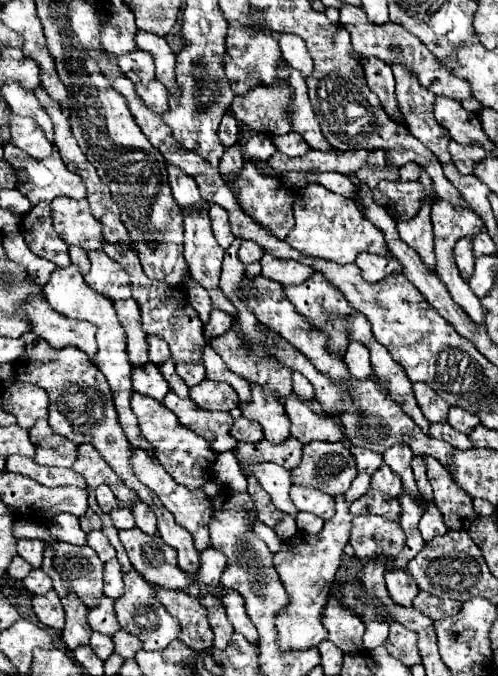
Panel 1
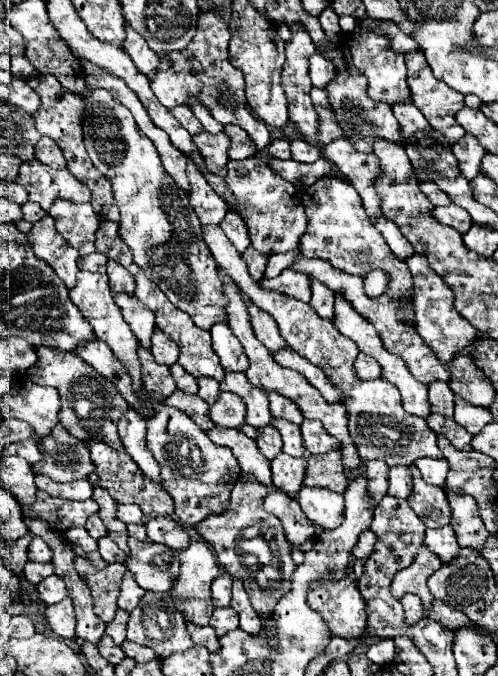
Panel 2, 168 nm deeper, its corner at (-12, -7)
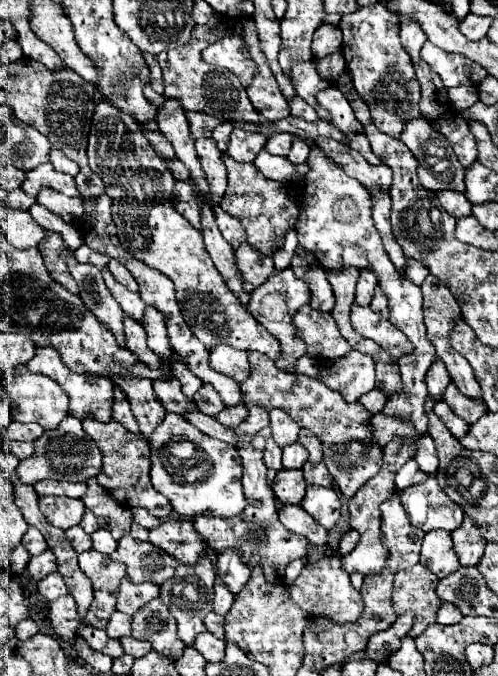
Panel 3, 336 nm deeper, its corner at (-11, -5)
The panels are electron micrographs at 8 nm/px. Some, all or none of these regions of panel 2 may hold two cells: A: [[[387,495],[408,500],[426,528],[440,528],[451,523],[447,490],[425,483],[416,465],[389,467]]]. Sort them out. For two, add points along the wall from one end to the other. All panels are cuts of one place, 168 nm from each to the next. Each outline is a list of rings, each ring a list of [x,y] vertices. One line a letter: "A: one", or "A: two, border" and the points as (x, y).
A: two, border (409, 466), (412, 488), (407, 499)

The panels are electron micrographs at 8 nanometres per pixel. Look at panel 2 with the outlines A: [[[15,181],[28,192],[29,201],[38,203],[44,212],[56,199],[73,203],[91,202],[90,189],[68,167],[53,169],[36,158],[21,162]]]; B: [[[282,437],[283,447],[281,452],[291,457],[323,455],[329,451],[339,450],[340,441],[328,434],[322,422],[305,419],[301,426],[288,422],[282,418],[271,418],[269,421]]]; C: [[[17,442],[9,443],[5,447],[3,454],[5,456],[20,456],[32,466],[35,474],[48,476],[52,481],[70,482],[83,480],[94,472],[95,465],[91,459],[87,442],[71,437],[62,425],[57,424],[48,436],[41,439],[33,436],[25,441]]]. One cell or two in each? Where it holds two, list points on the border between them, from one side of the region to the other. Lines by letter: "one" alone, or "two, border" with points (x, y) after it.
A: one
B: two, border (301, 426), (302, 442), (308, 454)
C: two, border (40, 439), (38, 447), (42, 457), (32, 466)

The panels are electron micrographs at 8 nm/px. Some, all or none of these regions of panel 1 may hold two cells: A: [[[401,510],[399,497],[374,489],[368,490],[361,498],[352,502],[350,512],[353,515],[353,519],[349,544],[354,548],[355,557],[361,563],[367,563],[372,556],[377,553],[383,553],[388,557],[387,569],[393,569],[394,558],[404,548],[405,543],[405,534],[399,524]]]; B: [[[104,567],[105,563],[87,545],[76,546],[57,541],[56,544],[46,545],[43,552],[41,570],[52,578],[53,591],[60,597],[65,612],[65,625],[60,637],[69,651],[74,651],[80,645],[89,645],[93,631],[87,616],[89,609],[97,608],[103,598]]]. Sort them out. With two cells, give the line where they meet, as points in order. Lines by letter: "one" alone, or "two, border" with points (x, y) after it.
A: two, border (353, 515), (364, 513), (377, 514), (398, 523)
B: two, border (50, 545), (54, 553), (53, 567), (67, 581), (77, 597), (88, 609)

